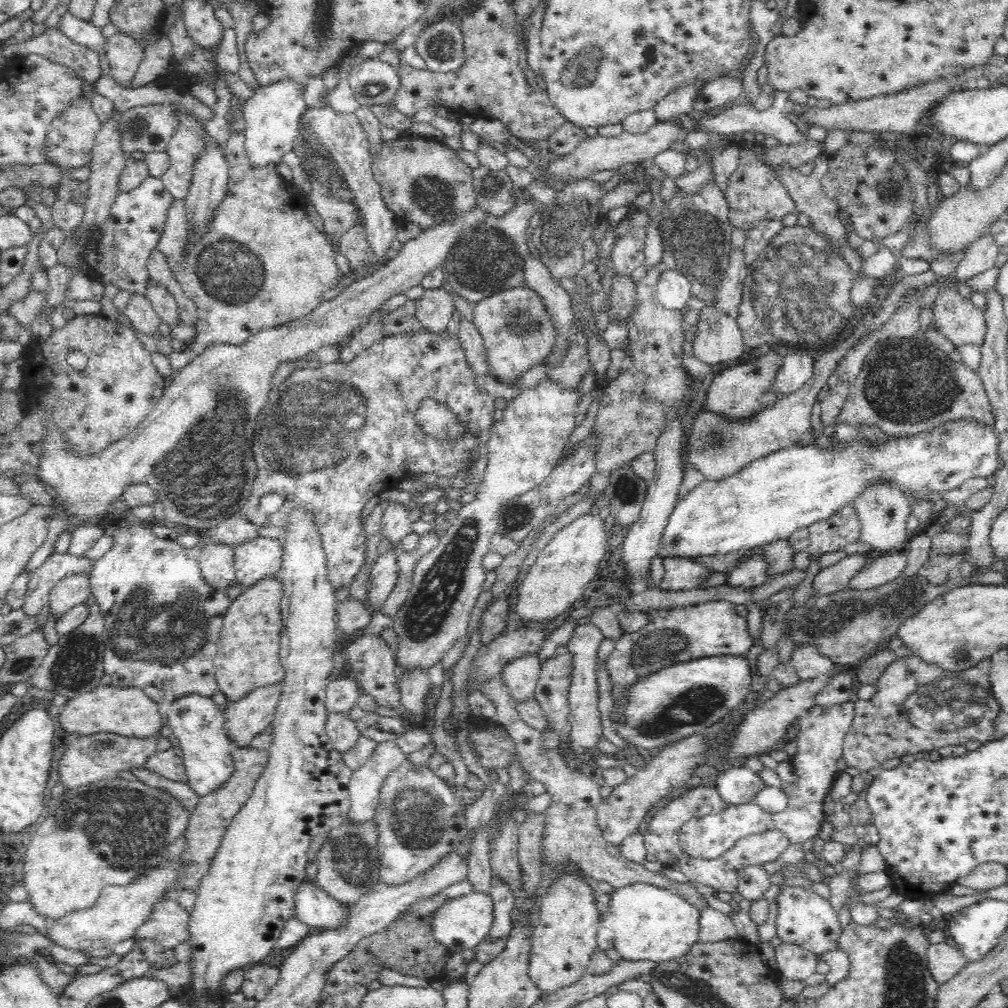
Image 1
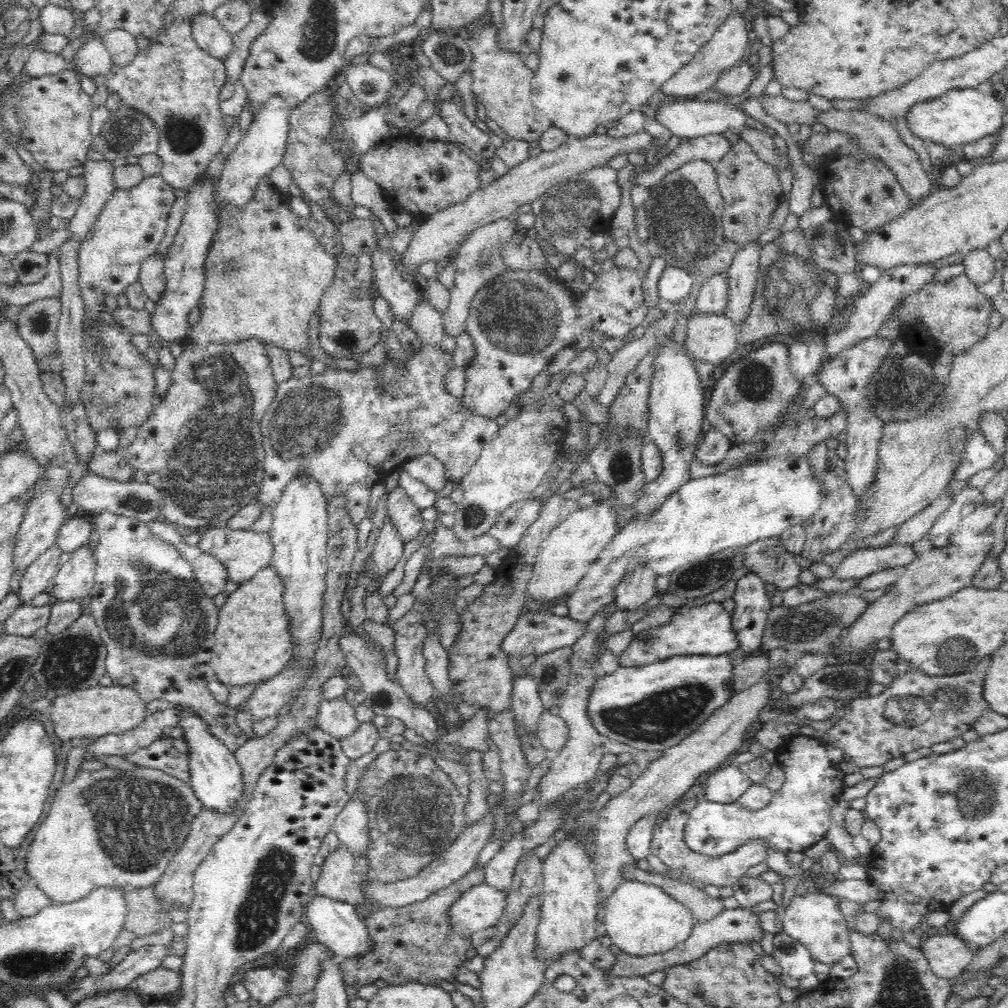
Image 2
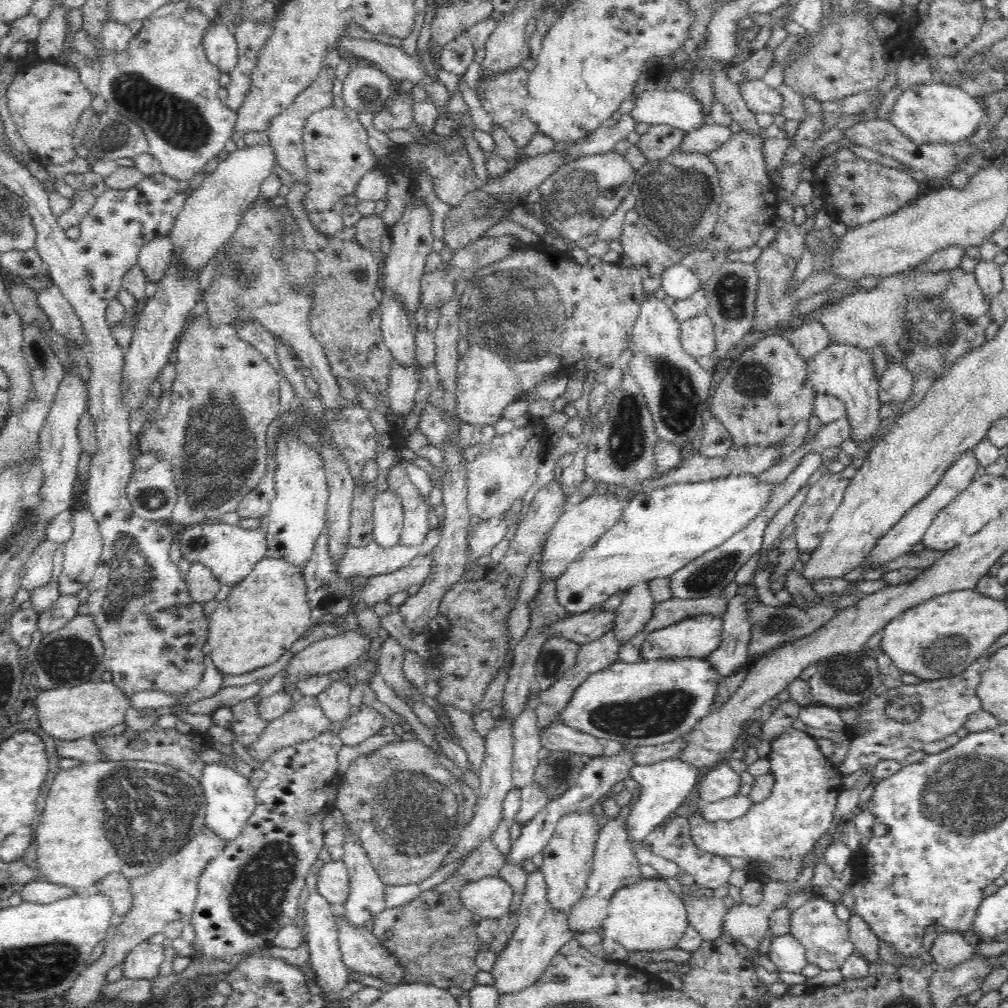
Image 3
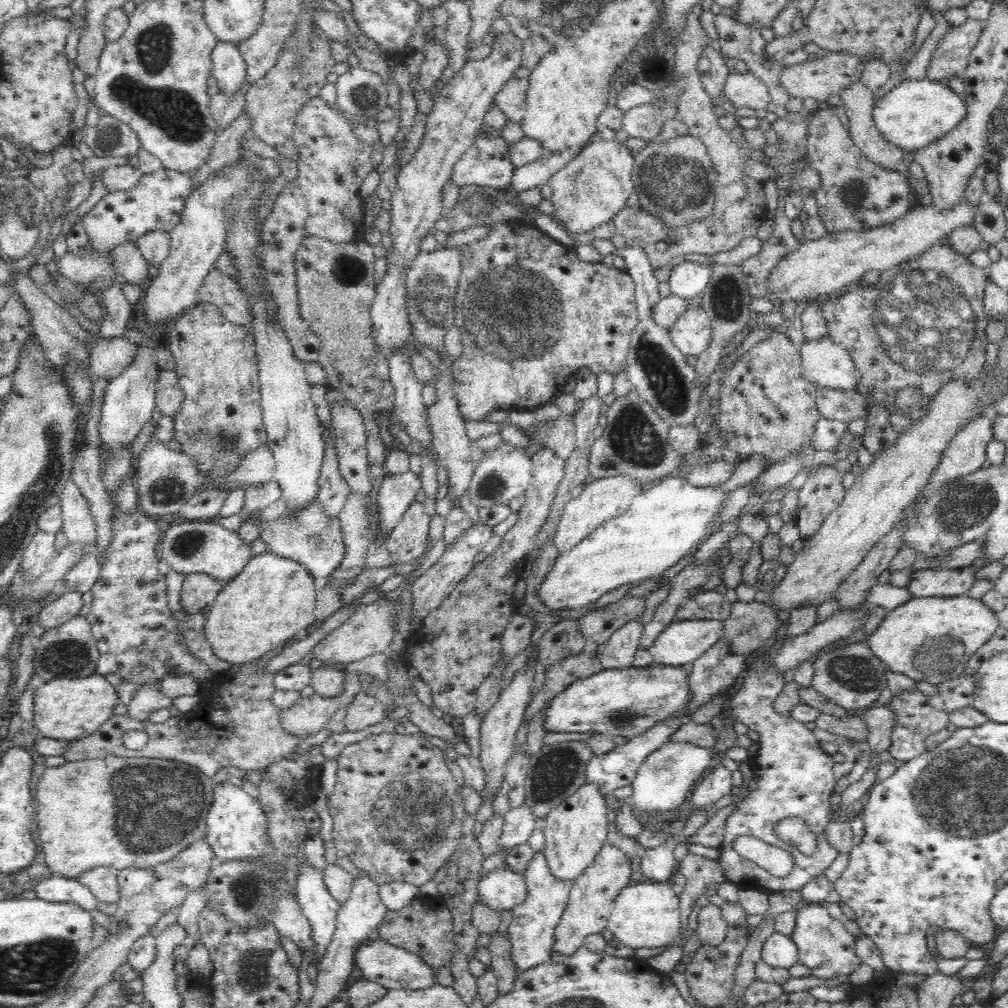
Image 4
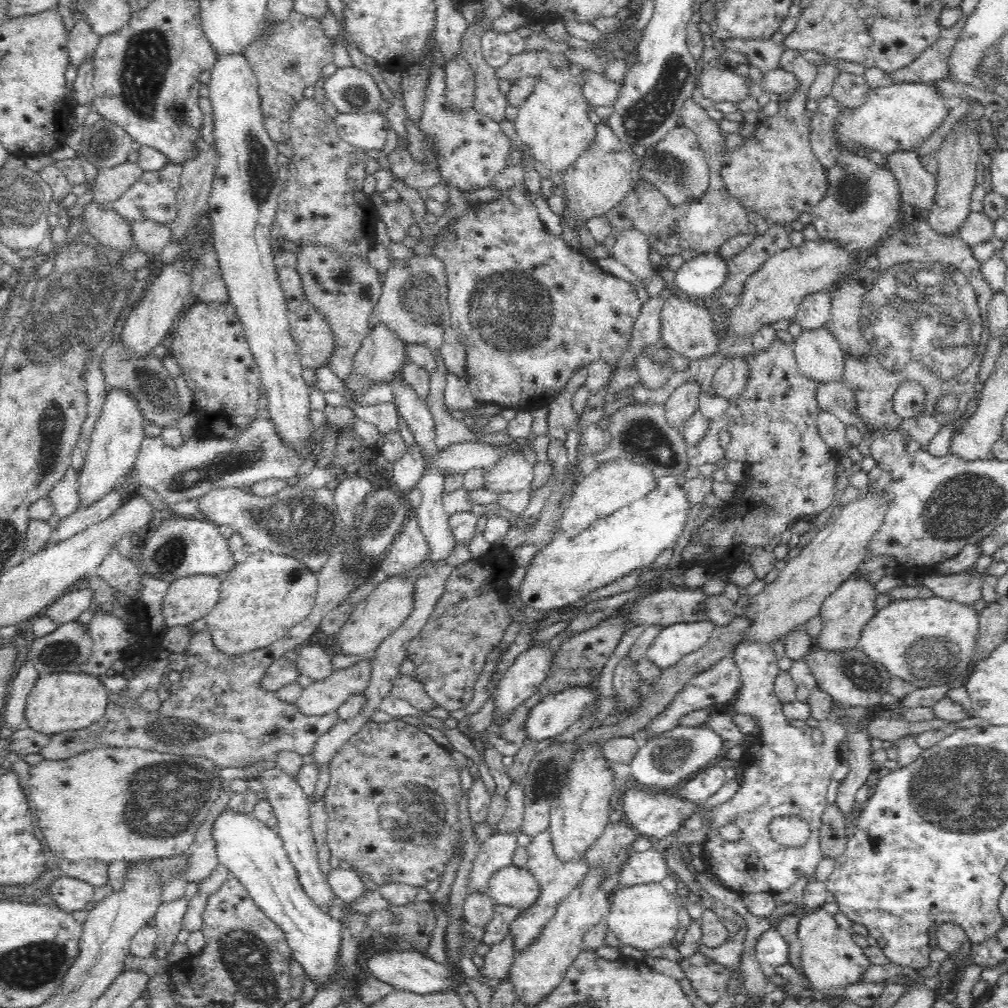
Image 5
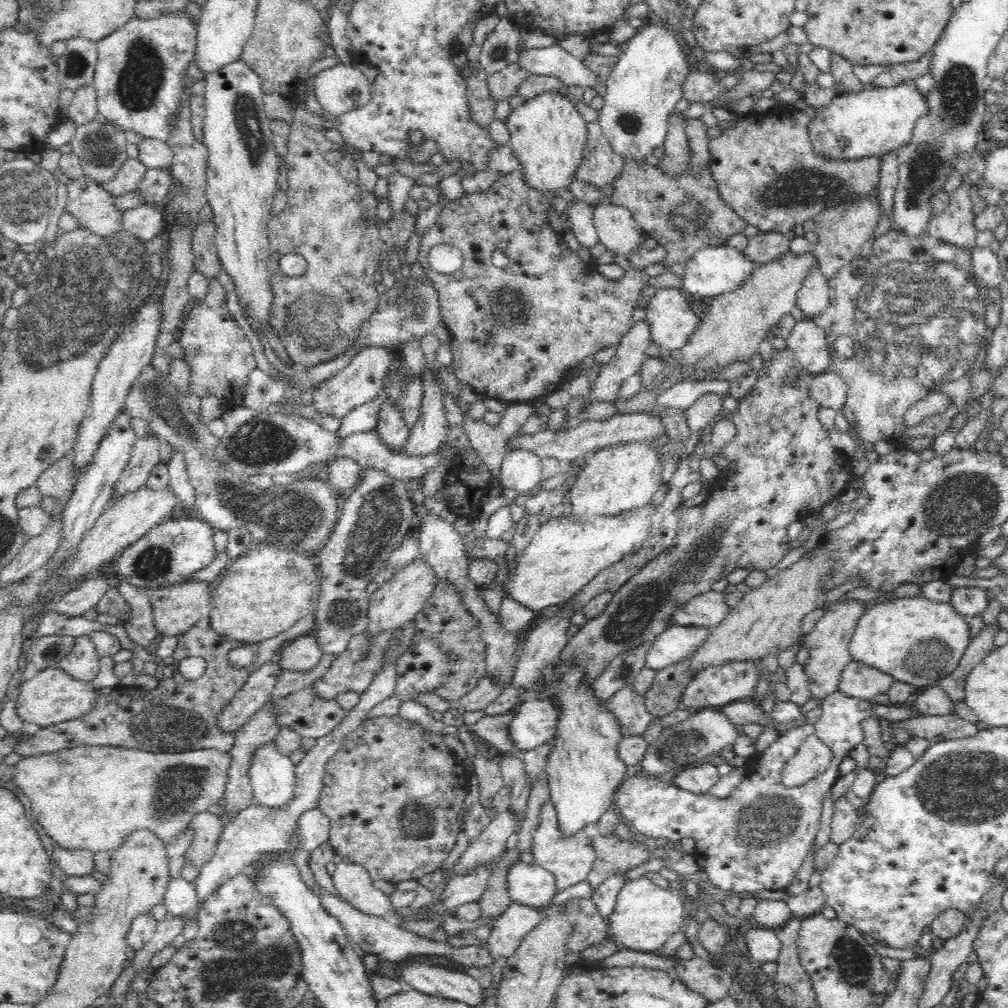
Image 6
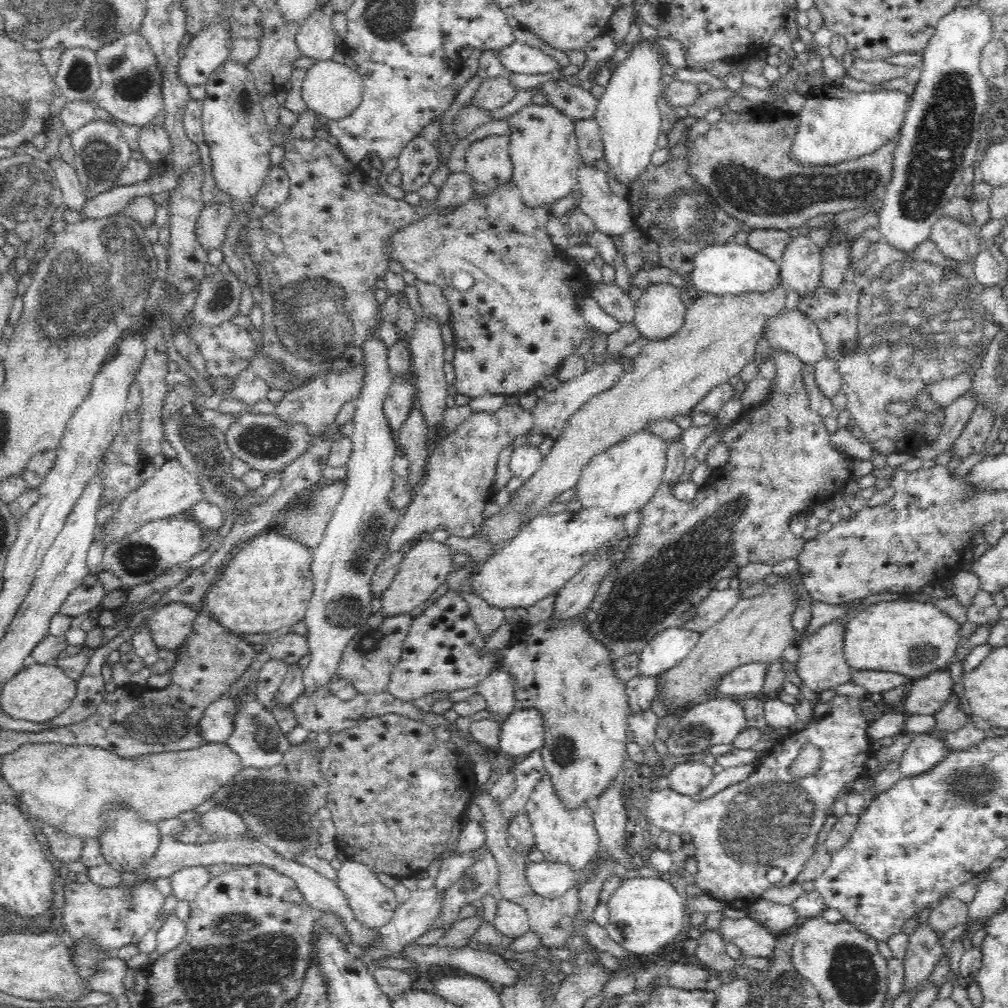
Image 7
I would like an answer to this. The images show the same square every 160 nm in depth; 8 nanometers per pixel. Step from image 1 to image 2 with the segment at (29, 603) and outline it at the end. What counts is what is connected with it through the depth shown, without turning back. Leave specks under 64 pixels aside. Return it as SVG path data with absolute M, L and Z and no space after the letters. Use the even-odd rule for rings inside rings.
M54 545L43 552L36 562L32 562L25 570L18 593L23 604L29 604L48 588L52 578L55 578L59 572L60 554L62 554L61 548Z

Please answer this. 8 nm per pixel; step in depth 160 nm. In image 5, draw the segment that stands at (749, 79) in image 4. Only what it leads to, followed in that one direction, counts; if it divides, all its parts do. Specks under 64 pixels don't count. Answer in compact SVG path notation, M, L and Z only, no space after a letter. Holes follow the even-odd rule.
M713 63L700 69L696 88L702 96L715 103L740 103L750 97L747 78L737 74L734 67L721 67Z

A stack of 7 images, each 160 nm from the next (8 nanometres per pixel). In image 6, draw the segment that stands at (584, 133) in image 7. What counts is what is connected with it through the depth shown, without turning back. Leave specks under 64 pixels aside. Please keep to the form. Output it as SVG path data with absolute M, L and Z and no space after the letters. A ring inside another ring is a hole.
M598 121L588 122L587 128L589 138L575 177L602 189L608 184L612 185L621 176L628 161L613 152Z

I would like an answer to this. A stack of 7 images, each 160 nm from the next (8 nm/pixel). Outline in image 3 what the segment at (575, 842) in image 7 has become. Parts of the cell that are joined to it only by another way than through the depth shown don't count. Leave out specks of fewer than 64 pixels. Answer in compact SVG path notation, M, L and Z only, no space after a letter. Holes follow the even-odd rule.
M540 868L528 875L517 917L512 938L497 954L492 970L489 972L492 976L492 985L496 987L500 997L532 986L544 974L551 960L564 944L579 935L570 929L569 915L551 907L544 875Z

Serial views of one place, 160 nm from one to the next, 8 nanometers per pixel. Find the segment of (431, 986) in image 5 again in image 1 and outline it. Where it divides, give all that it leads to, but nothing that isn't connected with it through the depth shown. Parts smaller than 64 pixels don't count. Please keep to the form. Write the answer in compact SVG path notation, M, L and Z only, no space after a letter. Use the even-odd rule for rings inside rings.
M308 880L295 890L295 903L295 916L309 927L323 930L341 927L348 916L349 906L334 900Z

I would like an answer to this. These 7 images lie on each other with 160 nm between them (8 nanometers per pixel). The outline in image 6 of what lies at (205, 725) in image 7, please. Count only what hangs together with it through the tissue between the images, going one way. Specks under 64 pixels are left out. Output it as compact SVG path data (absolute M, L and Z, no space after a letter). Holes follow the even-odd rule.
M270 661L257 668L256 672L252 672L240 692L236 692L233 700L225 706L216 721L218 727L228 733L238 732L254 714L270 702L272 690L282 670L278 663Z

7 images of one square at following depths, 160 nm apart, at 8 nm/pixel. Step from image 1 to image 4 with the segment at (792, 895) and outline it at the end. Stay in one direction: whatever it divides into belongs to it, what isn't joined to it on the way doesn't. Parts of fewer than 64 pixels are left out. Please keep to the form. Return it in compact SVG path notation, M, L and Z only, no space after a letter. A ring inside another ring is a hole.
M803 903L796 909L796 926L791 936L798 947L799 962L811 970L811 976L832 979L849 976L861 962L856 954L855 937L846 931L843 920L830 917L826 903Z

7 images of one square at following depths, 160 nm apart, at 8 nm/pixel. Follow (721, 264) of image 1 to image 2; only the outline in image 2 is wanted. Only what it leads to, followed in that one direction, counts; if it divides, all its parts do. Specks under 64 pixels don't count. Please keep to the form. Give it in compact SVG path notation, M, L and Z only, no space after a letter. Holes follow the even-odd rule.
M704 160L688 162L648 189L649 199L644 203L648 213L646 229L655 255L662 257L667 266L684 268L694 274L691 270L694 262L708 258L725 243L724 201L714 164Z

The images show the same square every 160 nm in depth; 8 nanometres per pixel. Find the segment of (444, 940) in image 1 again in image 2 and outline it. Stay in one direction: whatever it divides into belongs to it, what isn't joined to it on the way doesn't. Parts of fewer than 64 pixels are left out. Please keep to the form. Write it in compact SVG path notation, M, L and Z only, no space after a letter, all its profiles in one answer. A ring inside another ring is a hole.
M488 883L468 888L449 908L451 930L470 937L474 932L496 926L507 905L504 890L496 890Z

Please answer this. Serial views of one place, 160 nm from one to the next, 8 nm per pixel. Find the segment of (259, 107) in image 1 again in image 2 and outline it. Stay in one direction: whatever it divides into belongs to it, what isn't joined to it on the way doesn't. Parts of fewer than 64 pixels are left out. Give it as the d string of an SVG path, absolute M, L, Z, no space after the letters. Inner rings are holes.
M272 96L266 106L256 114L250 129L228 156L224 171L216 184L216 214L224 203L243 207L256 192L260 179L269 176L280 164L288 147L289 121L293 110L282 96Z

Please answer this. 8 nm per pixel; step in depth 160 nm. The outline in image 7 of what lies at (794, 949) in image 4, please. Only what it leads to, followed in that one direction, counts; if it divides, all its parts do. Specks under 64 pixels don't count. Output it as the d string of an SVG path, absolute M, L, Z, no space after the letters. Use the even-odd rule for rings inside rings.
M722 914L718 930L725 942L736 944L740 948L743 958L772 958L778 942L777 935L748 916L728 919Z

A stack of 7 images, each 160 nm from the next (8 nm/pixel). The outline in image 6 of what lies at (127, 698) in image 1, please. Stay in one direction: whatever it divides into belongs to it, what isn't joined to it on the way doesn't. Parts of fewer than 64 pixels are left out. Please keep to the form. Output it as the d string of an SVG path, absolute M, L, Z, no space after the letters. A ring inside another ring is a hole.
M44 668L35 677L22 682L17 698L17 715L24 722L38 724L41 728L77 720L95 708L100 695L94 688L90 682L72 678L64 669Z

